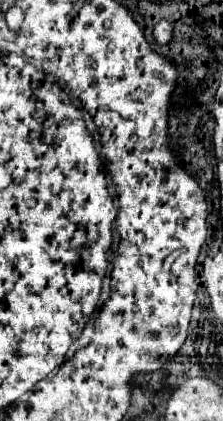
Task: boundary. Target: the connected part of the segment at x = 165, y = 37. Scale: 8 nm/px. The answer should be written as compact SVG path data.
M160 21L156 27L154 27L154 41L158 45L168 45L172 39L172 33L170 33L170 23L168 21Z

